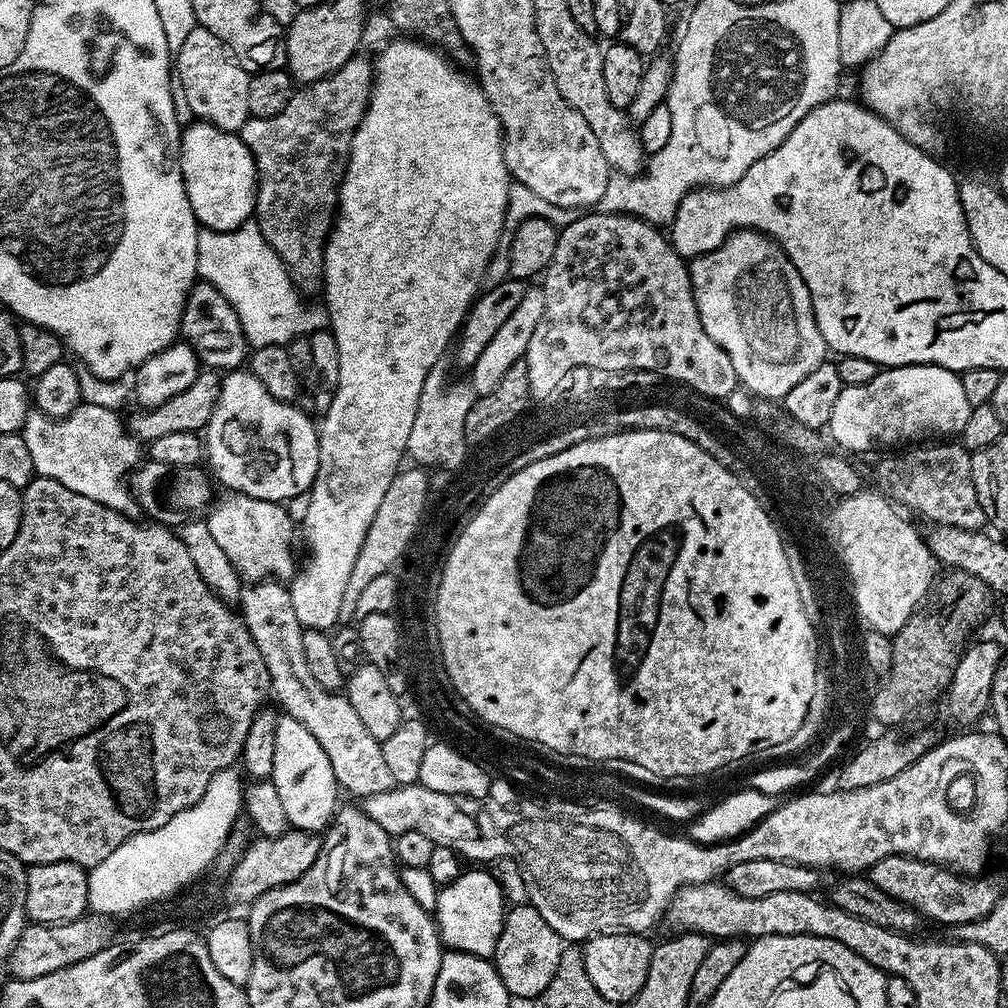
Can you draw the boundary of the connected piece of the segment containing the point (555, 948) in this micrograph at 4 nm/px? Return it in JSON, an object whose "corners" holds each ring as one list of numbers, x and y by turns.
{"corners":[[514,904,507,909,504,917,504,929,496,943,494,963,506,990,517,1001,531,1001,542,994,546,986,550,986,550,978,558,970,558,962,562,958,566,944,559,934,538,914,531,904]]}

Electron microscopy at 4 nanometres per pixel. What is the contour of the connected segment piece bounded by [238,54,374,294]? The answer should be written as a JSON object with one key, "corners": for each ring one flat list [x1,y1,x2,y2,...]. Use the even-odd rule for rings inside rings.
{"corners":[[355,54,340,69,312,84,305,84,293,91,286,110,274,118,251,117,239,130,239,138,248,147,256,163,256,210,254,222,262,230,262,238,270,242,274,254,282,258,290,278,301,293,319,293,324,279,324,244,332,231,340,182,348,153,352,150,352,135,368,108,372,96,374,64,363,54]]}

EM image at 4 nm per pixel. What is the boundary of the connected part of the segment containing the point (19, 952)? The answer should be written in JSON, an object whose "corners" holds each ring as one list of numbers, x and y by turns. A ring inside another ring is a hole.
{"corners":[[85,914,76,920,61,924,34,924,29,923,16,943,16,949,10,957,11,975,17,980,42,978,42,974,50,974,54,970,62,970,71,964,82,962,98,950,113,947,113,921,107,916]]}

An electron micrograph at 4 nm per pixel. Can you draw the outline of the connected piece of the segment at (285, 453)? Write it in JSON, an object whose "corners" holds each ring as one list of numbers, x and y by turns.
{"corners":[[229,371,221,379,220,397,206,429,206,464,211,475,241,496,277,502,303,497,318,474,320,438,314,420,312,424,296,406,270,398,266,386,254,378,252,371]]}

